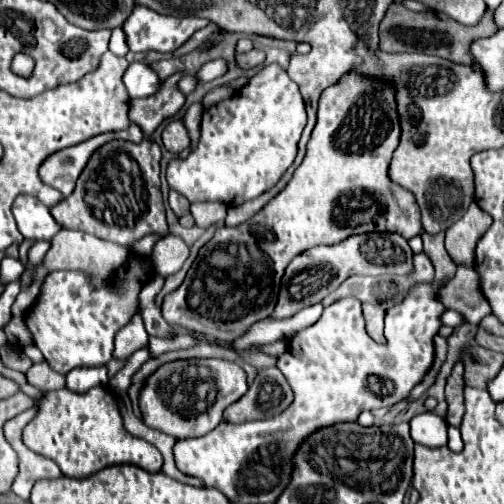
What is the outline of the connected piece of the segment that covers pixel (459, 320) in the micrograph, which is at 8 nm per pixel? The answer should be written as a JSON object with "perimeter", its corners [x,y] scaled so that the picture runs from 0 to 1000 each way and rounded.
{"perimeter":[[[889,613],[889,617],[881,617],[881,621],[873,625],[873,637],[877,637],[881,645],[889,645],[889,649],[909,649],[909,645],[921,641],[921,629],[917,629],[913,621]]]}

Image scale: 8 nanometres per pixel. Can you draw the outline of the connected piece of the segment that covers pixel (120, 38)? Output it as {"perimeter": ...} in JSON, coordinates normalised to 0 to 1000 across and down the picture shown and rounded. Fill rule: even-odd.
{"perimeter":[[[226,58],[226,62],[222,62],[218,101],[222,101],[226,109],[238,109],[238,113],[246,113],[246,109],[254,105],[254,89],[250,89],[250,81],[246,81],[246,62],[242,62],[242,58]]]}

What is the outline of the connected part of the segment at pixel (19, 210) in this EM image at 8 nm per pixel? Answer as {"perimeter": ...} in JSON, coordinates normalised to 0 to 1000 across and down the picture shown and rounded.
{"perimeter":[[[40,387],[24,407],[24,423],[32,431],[40,462],[52,474],[103,474],[119,458],[119,446],[111,446],[111,438],[99,431],[99,415],[79,407],[71,391]]]}

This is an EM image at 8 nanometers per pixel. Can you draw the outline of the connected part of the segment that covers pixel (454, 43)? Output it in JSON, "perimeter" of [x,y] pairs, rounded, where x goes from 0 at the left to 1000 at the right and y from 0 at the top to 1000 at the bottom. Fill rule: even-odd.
{"perimeter":[[[778,6],[774,18],[766,22],[766,34],[754,46],[754,93],[762,101],[802,101],[802,105],[845,105],[845,109],[877,105],[877,117],[937,129],[937,113],[929,113],[929,85],[937,85],[944,73],[972,73],[972,65],[984,65],[972,30],[976,22],[968,22],[968,30],[944,54],[925,54],[869,22],[821,26],[794,6]],[[806,77],[813,81],[813,101],[806,101]]]}

